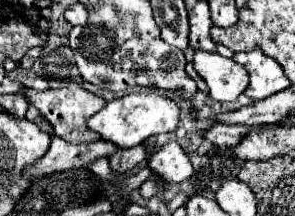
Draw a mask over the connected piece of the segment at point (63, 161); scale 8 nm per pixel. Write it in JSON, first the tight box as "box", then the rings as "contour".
{"box":[25,136,119,180],"contour":[[[53,136],[49,152],[35,166],[31,166],[31,172],[25,176],[31,180],[37,180],[43,174],[85,168],[87,164],[91,164],[99,158],[111,158],[111,154],[115,154],[115,150],[119,150],[119,148],[115,148],[111,142],[105,142],[105,140],[97,140],[91,144],[69,144],[69,142]]]}

